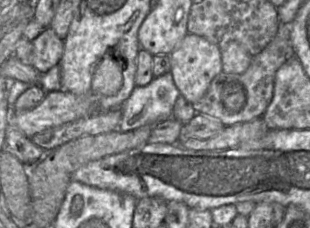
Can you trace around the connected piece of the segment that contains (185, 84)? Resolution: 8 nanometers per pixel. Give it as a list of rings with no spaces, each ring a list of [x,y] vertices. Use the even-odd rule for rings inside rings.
[[[188,33],[170,56],[170,72],[180,95],[191,104],[206,93],[212,80],[222,72],[218,45]]]

